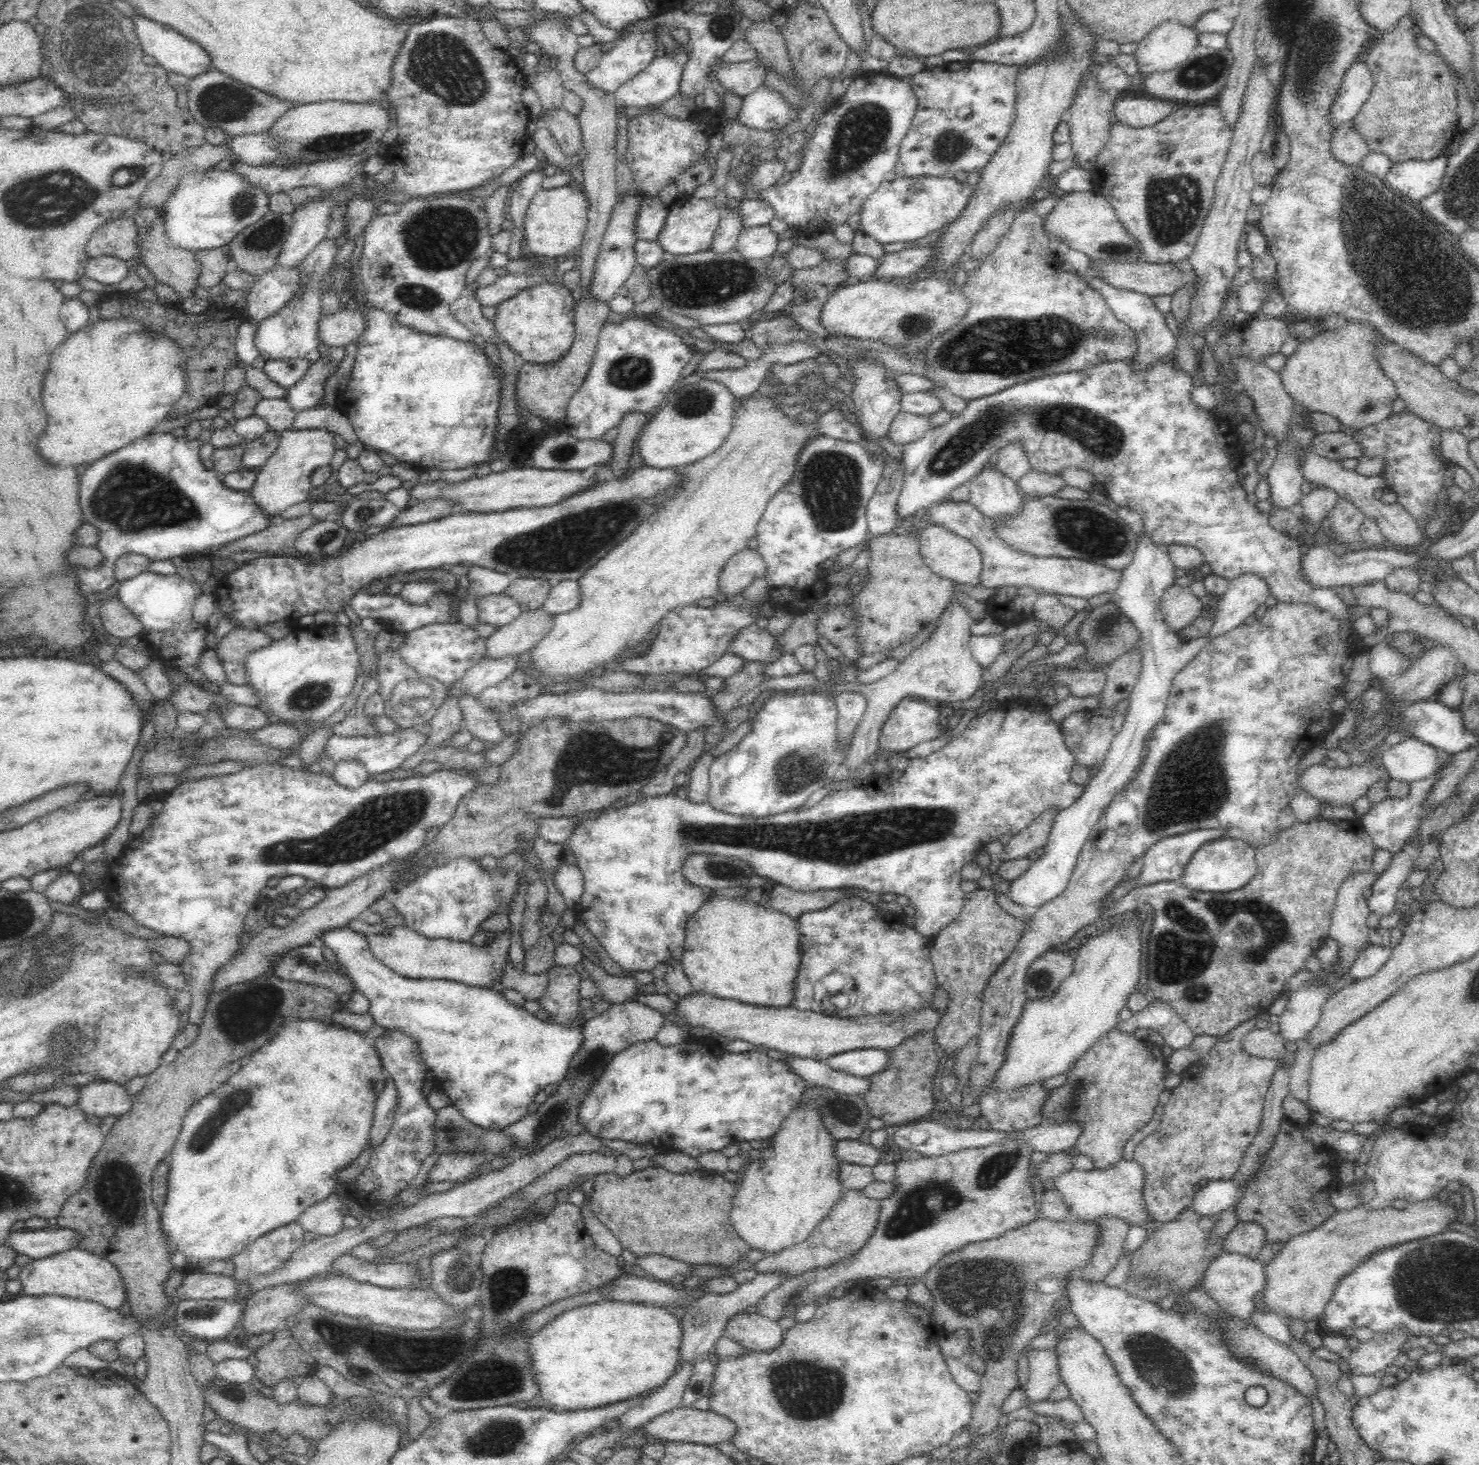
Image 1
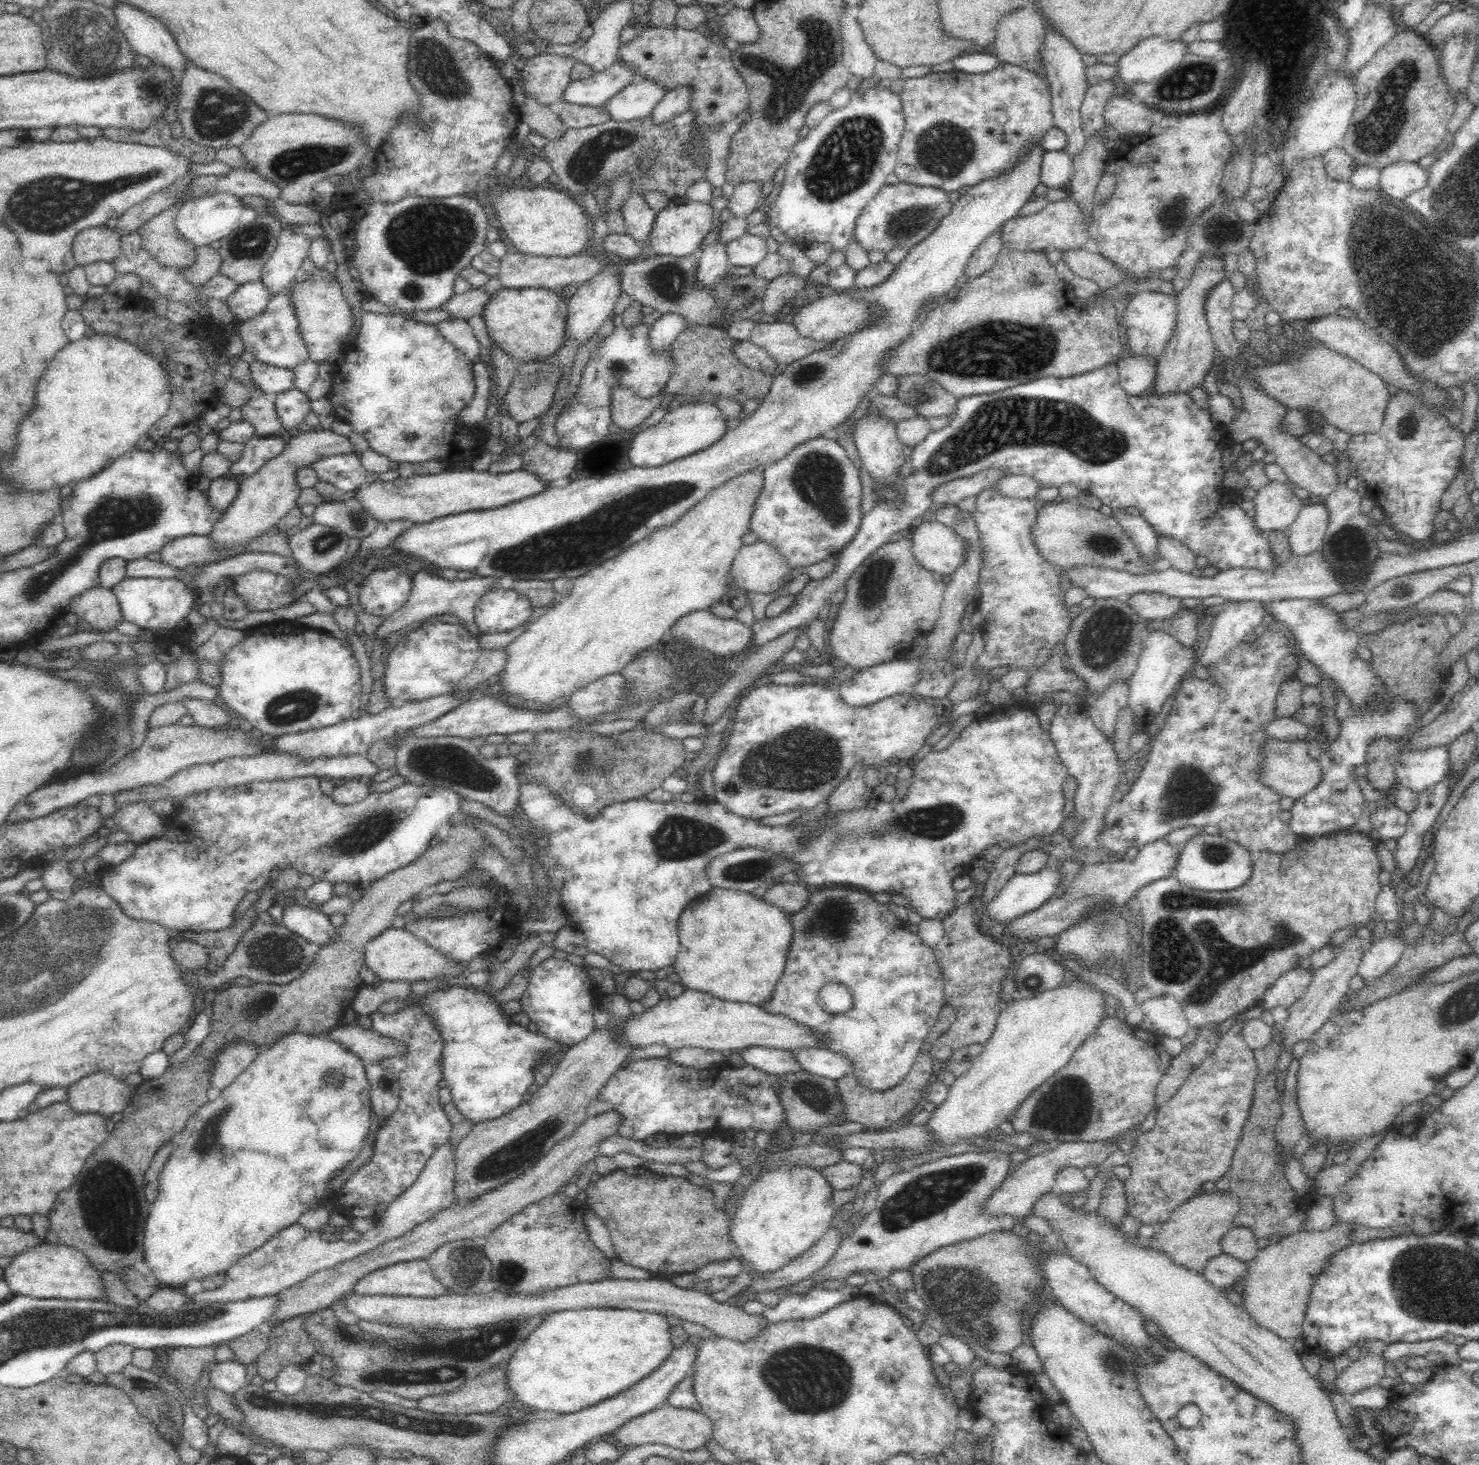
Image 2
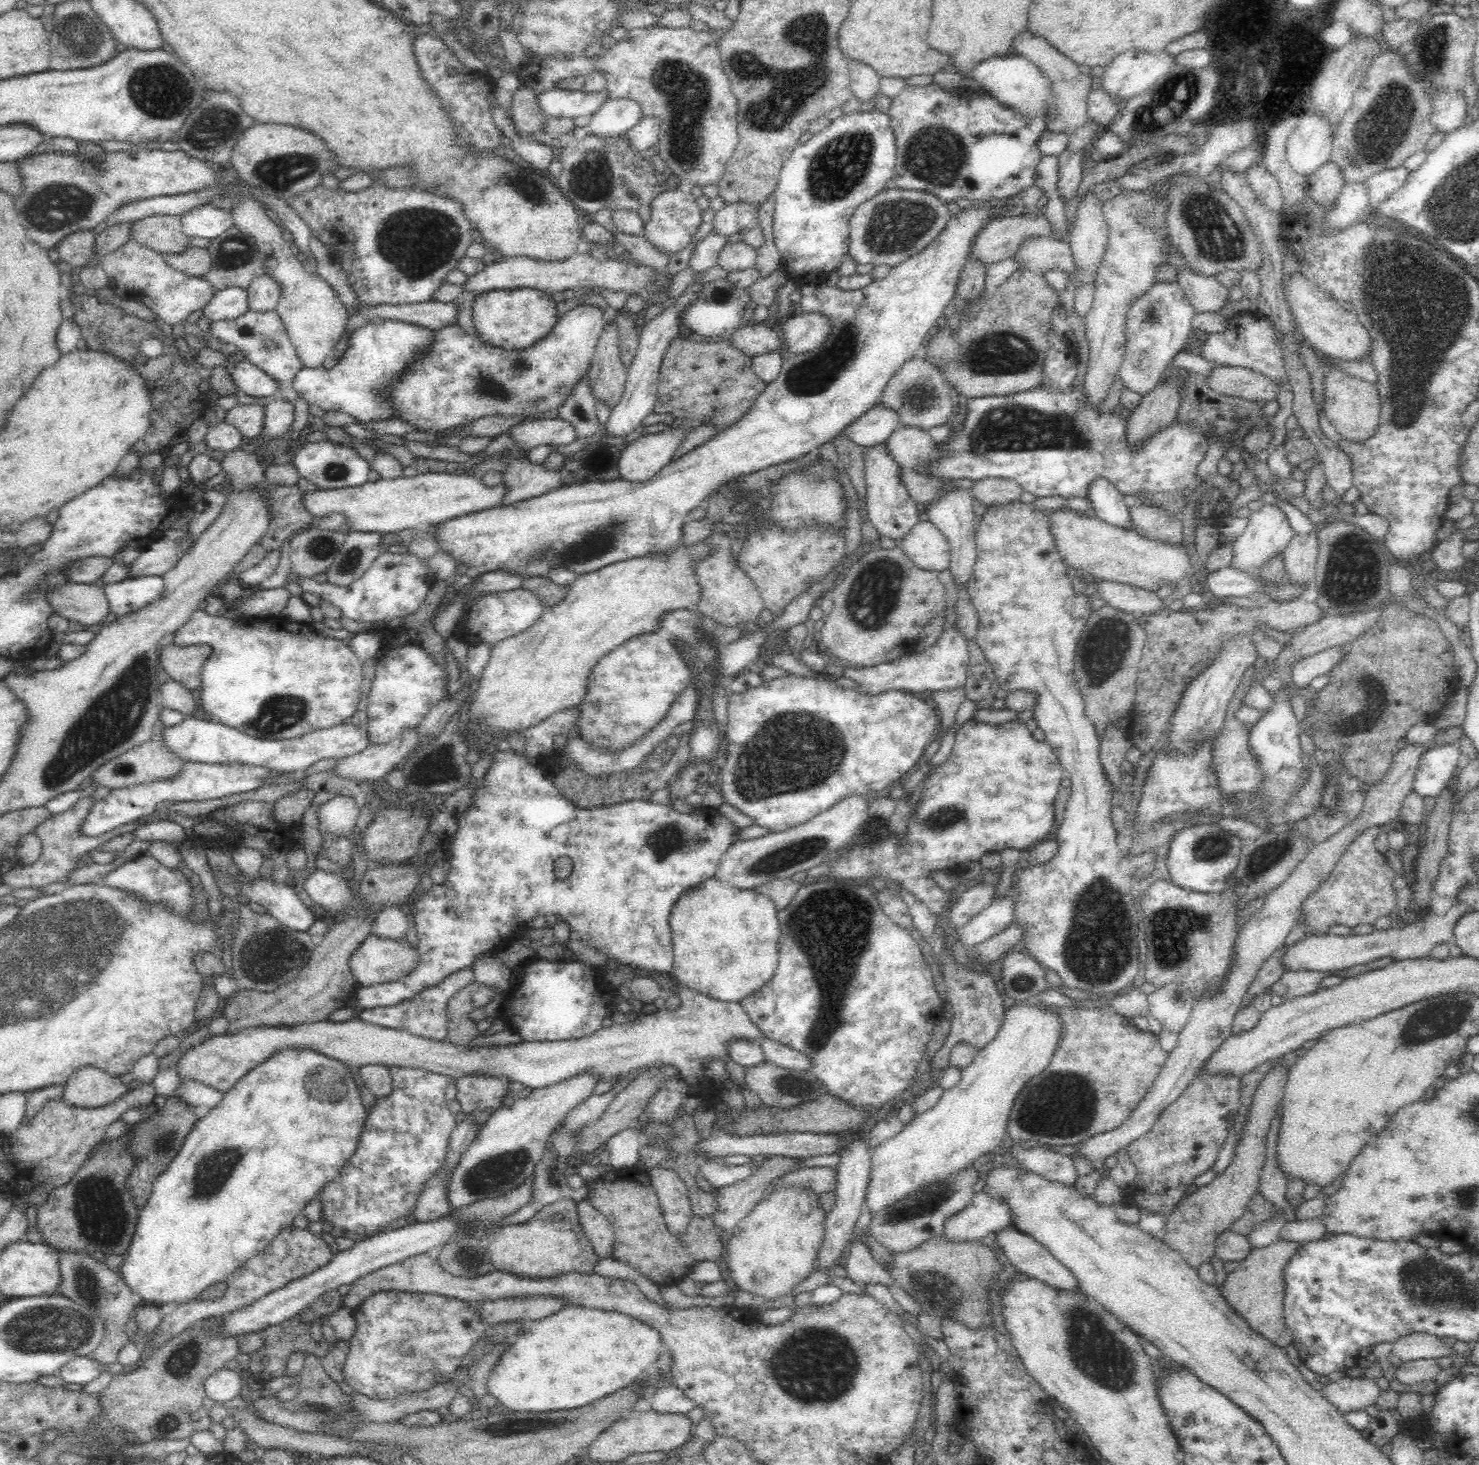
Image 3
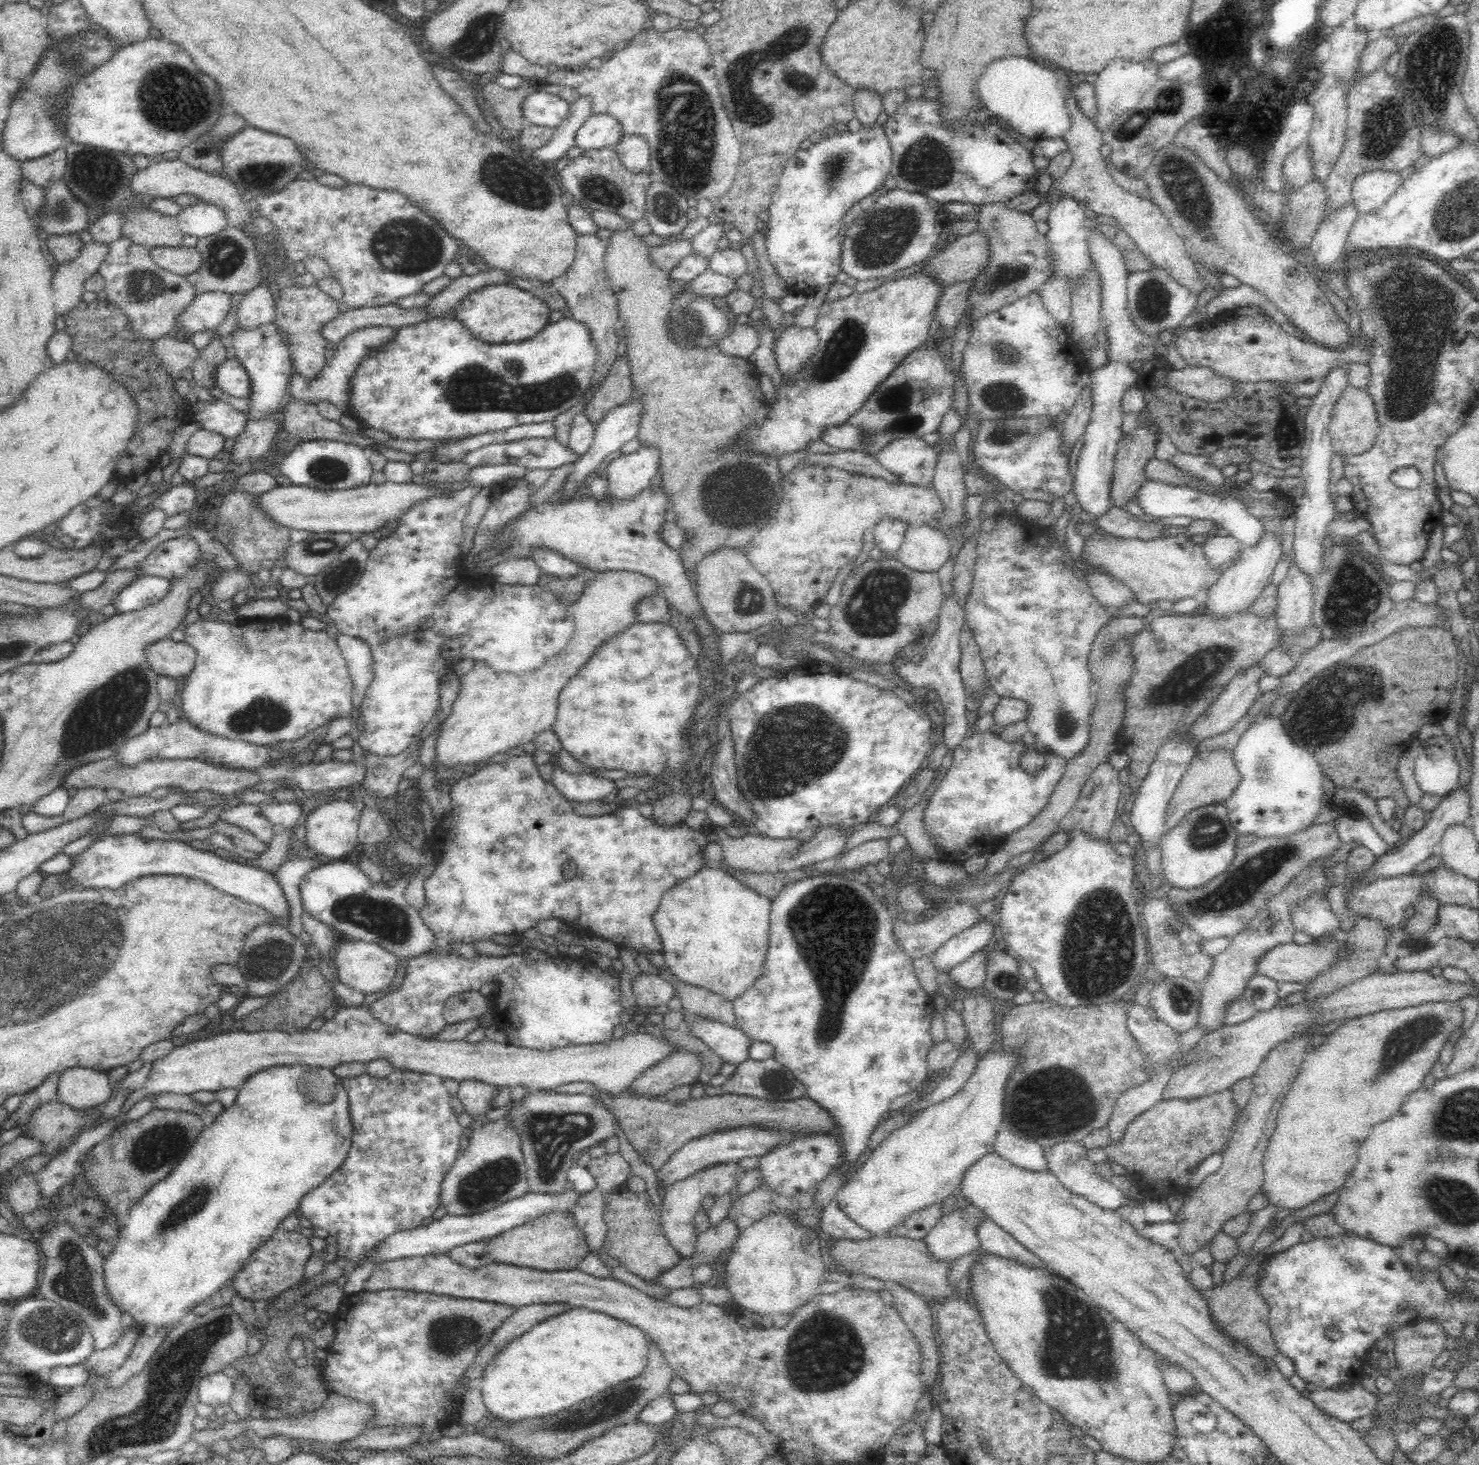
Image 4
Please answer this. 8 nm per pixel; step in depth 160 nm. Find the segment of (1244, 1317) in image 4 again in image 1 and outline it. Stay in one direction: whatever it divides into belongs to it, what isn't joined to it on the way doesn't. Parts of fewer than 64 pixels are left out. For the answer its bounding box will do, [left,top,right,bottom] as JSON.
[1259,1197,1457,1321]

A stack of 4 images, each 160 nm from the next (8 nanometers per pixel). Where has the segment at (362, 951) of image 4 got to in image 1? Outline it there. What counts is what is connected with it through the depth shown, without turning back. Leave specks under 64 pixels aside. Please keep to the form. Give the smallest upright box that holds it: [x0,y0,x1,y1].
[367,926,510,988]

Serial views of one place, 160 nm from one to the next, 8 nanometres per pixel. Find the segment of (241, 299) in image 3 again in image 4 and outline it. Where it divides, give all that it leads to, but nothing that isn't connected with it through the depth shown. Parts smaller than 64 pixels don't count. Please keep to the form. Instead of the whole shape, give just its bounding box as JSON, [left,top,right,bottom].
[175,292,230,332]

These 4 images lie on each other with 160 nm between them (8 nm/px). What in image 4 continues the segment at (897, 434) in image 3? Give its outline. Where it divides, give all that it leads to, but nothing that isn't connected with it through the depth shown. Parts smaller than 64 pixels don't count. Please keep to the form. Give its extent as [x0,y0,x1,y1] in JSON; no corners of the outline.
[876,436,937,487]

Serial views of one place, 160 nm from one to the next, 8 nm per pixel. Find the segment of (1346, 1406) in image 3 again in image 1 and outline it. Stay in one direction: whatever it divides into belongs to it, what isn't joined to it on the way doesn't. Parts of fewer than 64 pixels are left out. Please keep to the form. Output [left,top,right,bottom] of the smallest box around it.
[1344,1329,1410,1376]

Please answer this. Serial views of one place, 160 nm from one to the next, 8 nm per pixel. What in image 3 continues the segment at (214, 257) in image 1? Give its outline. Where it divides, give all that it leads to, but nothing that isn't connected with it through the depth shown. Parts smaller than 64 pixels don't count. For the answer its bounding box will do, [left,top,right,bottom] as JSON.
[163,245,211,277]

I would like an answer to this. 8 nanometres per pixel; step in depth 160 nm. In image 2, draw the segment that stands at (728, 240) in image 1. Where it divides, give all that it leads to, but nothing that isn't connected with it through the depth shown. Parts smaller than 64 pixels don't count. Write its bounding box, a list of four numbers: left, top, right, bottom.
[695,240,730,286]

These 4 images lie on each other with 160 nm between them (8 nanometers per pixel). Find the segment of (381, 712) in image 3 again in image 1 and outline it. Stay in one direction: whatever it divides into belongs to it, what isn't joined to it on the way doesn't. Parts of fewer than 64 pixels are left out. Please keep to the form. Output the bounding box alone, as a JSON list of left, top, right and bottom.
[399,594,523,687]

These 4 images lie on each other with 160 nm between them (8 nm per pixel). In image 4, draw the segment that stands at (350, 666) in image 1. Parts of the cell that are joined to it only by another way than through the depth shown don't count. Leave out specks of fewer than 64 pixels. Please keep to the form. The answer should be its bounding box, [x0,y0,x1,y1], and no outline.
[182,617,353,745]

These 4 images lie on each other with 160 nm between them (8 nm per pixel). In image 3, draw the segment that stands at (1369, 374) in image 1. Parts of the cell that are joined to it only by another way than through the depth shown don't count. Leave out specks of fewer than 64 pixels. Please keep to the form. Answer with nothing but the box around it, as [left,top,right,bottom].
[1205,359,1382,443]

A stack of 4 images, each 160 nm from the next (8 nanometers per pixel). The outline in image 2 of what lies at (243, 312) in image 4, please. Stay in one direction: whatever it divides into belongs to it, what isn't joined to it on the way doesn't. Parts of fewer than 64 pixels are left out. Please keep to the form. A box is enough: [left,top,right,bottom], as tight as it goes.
[260,226,310,294]

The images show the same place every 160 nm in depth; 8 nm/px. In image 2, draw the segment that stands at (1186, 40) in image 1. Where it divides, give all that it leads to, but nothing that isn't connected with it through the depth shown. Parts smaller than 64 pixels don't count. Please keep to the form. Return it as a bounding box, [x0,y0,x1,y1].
[1114,36,1187,87]

